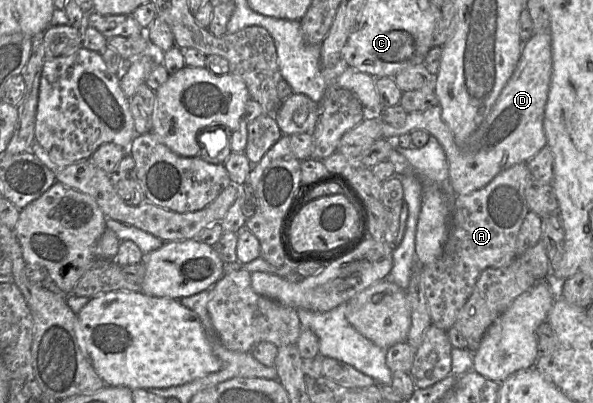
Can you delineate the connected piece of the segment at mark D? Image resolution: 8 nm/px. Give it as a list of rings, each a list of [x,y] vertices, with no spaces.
[[[549,31],[533,34],[531,38],[522,44],[518,64],[501,90],[490,112],[485,117],[476,131],[464,144],[456,144],[448,126],[441,118],[441,107],[432,106],[425,111],[407,114],[406,121],[401,127],[394,127],[382,123],[382,137],[387,139],[393,136],[409,134],[414,129],[423,129],[429,135],[434,136],[440,143],[446,155],[449,166],[449,178],[456,195],[467,194],[487,185],[496,175],[521,162],[527,162],[544,146],[547,138],[543,128],[544,111],[548,99],[550,80],[552,74],[551,36]]]

